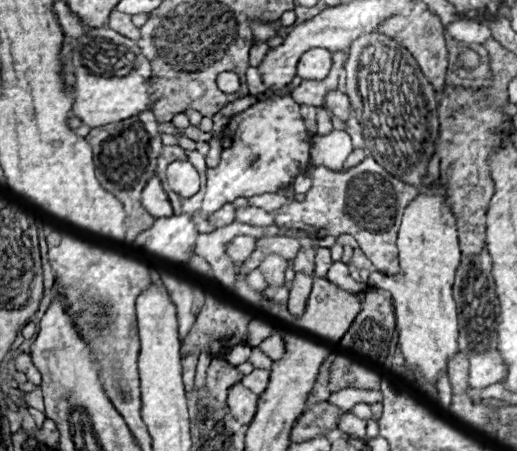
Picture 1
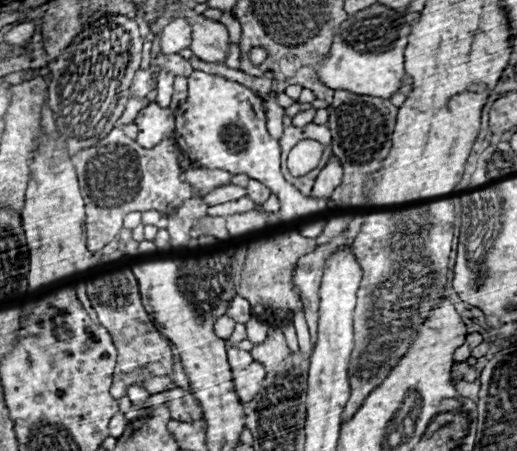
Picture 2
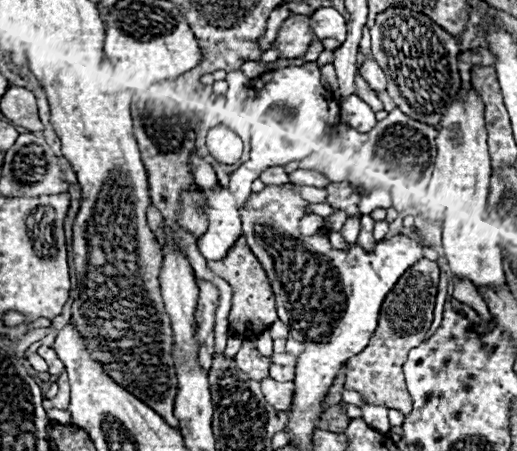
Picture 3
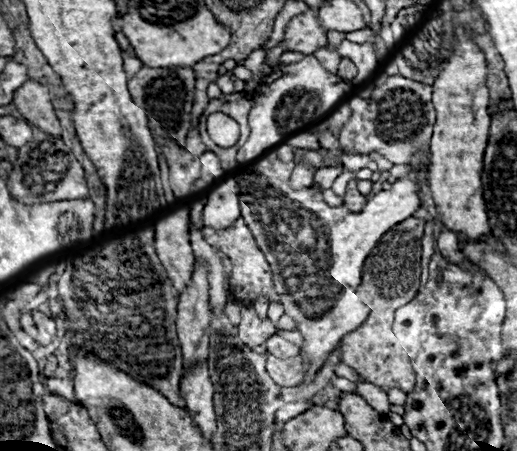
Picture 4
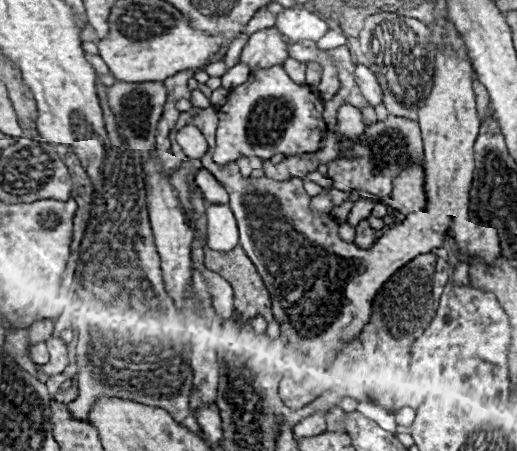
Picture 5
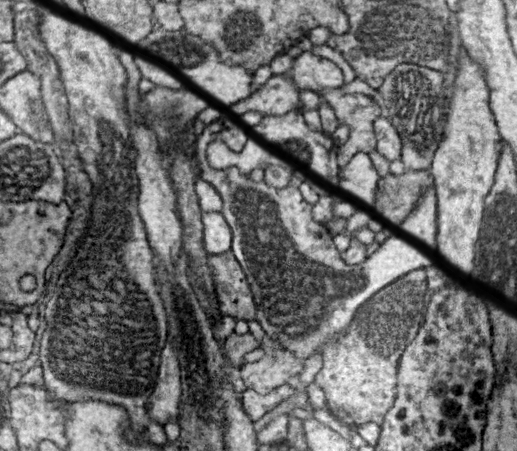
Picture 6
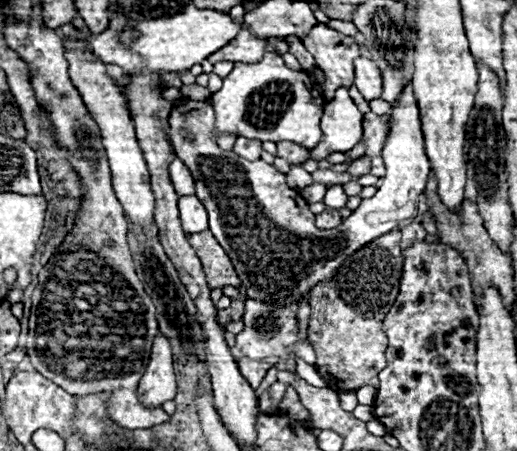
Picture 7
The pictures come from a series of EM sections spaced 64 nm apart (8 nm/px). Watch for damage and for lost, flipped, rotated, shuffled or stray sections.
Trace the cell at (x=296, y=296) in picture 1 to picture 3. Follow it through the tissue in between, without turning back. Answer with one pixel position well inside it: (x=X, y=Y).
(x=351, y=232)

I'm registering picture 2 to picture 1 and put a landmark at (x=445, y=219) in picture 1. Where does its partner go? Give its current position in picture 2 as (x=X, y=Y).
(x=38, y=193)

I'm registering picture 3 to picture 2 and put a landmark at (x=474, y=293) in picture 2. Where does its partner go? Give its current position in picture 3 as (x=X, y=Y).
(x=48, y=305)

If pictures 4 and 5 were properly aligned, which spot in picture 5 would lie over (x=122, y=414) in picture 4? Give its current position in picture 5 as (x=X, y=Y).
(x=132, y=435)

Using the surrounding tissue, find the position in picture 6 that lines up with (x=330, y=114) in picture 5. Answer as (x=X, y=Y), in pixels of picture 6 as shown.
(x=343, y=162)

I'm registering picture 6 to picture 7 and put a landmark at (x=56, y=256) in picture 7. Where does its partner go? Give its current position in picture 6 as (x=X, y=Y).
(x=73, y=269)

